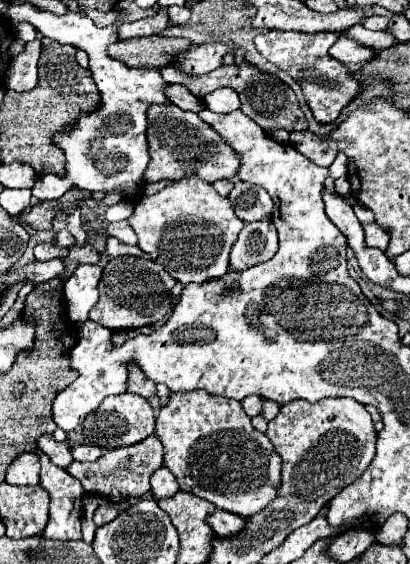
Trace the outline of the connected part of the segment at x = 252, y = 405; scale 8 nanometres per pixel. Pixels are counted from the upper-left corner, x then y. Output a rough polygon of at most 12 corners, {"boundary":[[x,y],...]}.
{"boundary":[[247,396],[241,404],[247,408],[247,414],[261,414],[263,398]]}

